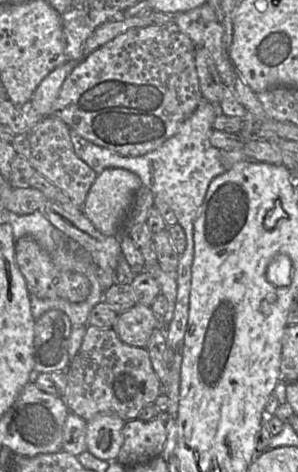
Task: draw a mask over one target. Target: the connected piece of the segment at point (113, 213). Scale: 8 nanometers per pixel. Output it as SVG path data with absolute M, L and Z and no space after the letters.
M107 168L92 184L83 205L83 212L103 235L119 237L134 196L142 186L142 181L137 174L126 169Z

